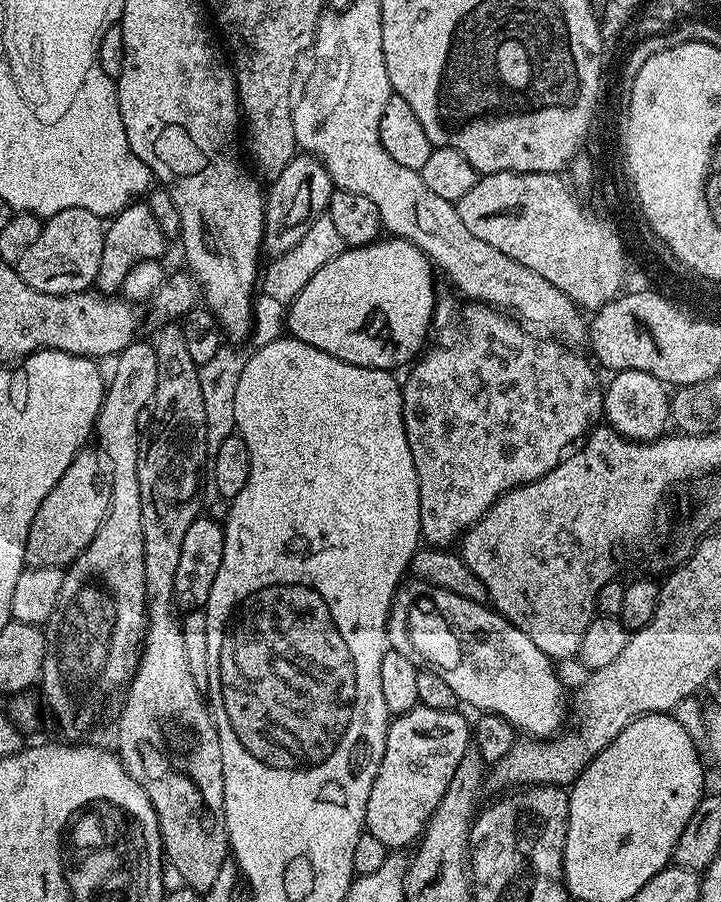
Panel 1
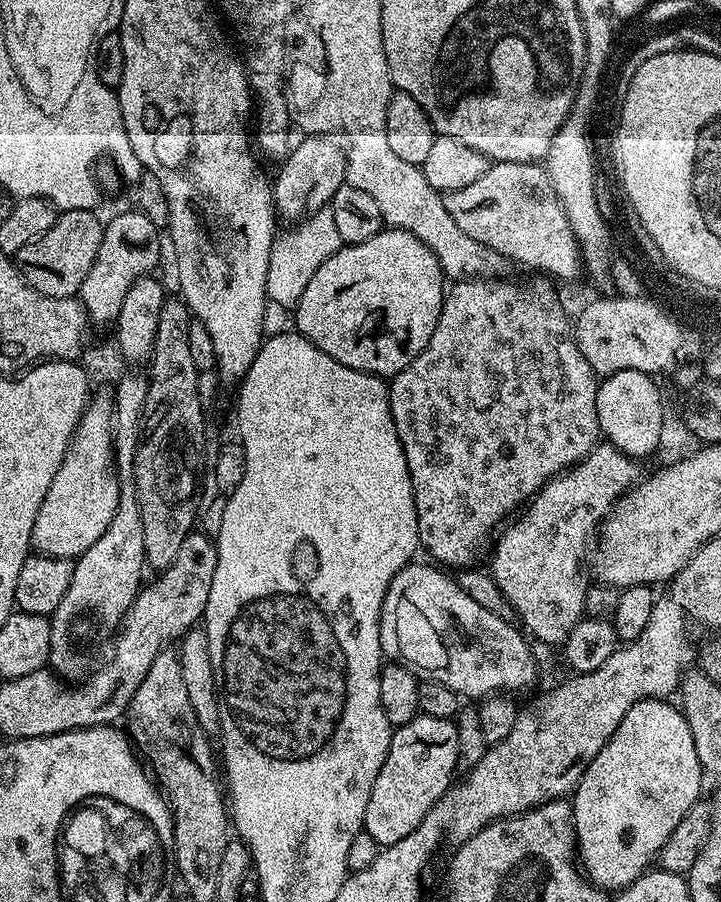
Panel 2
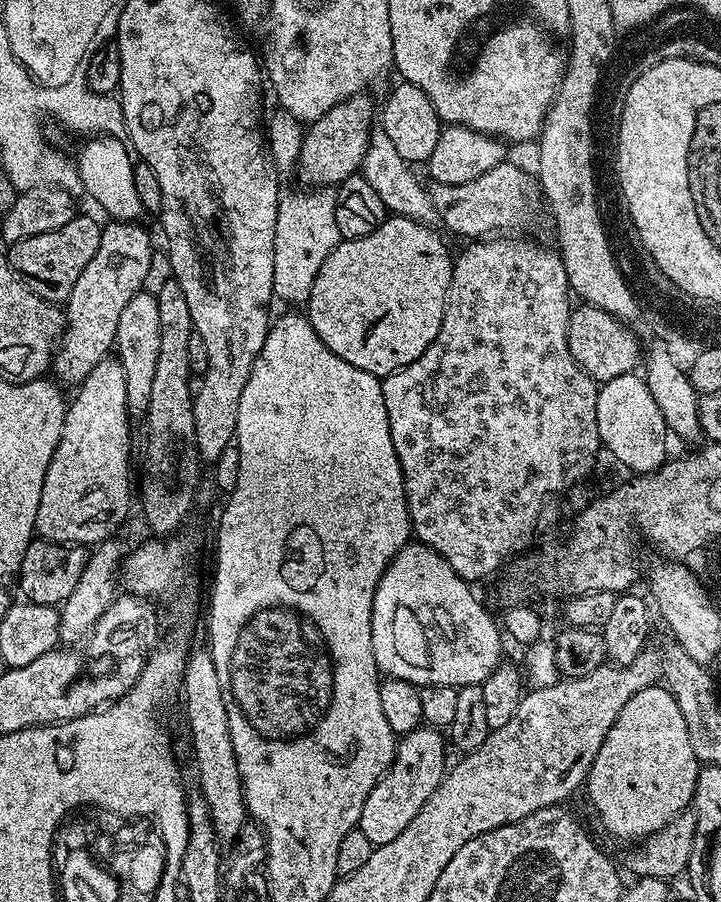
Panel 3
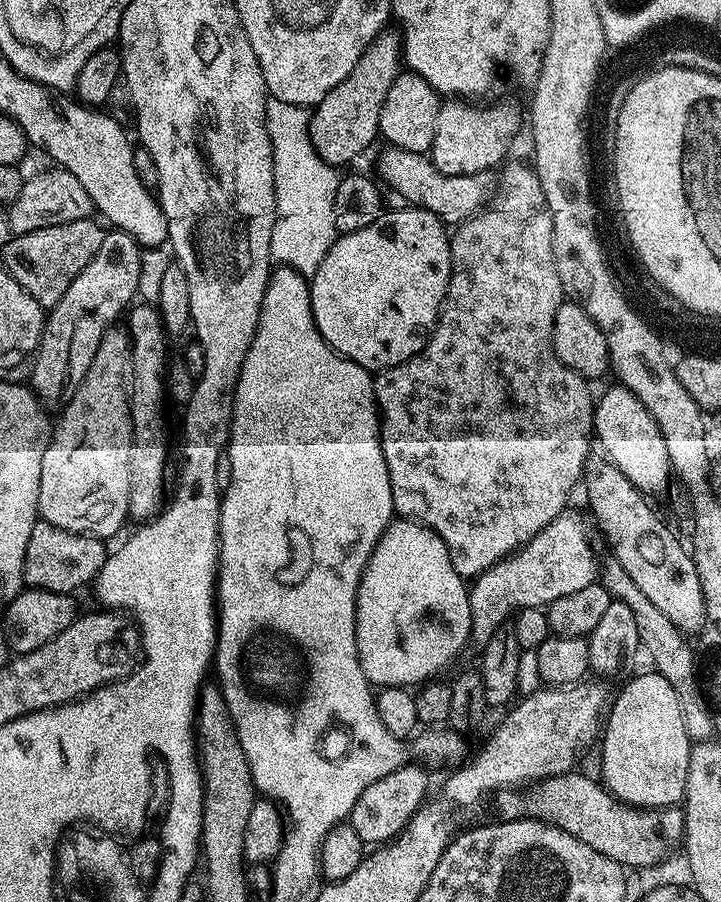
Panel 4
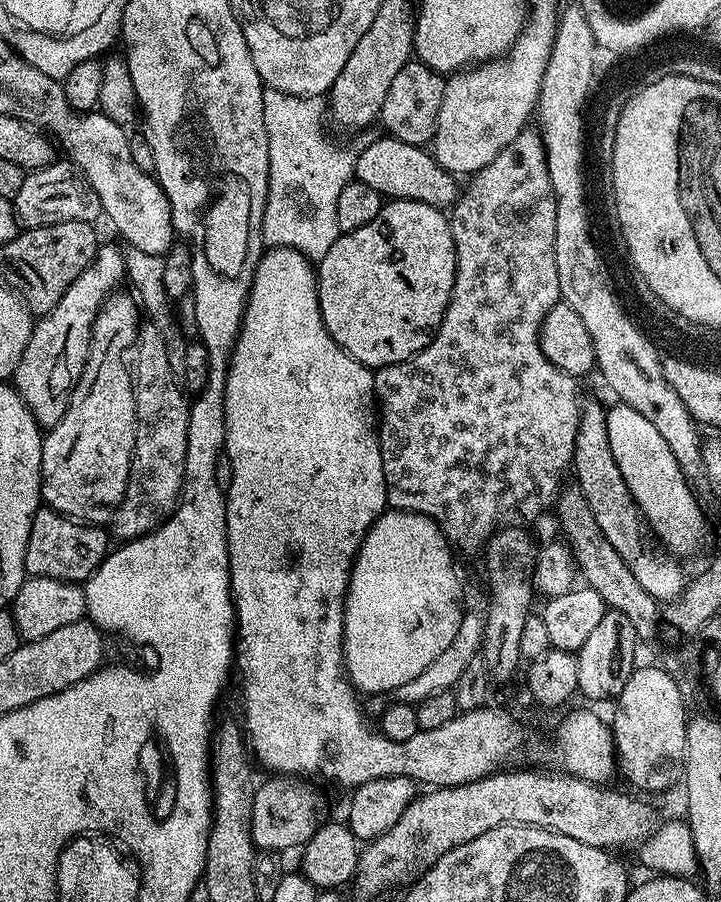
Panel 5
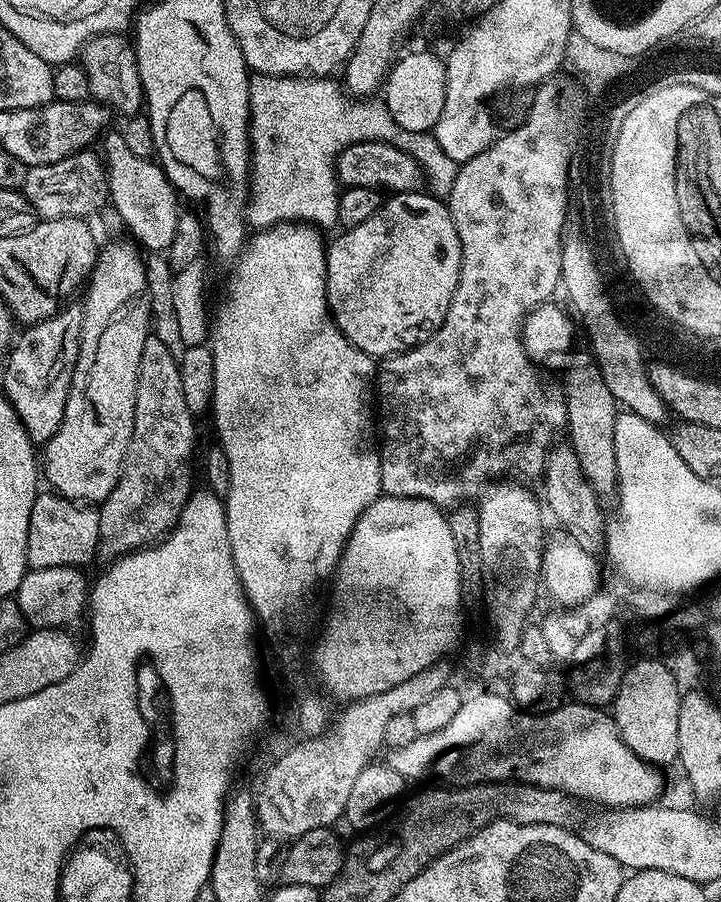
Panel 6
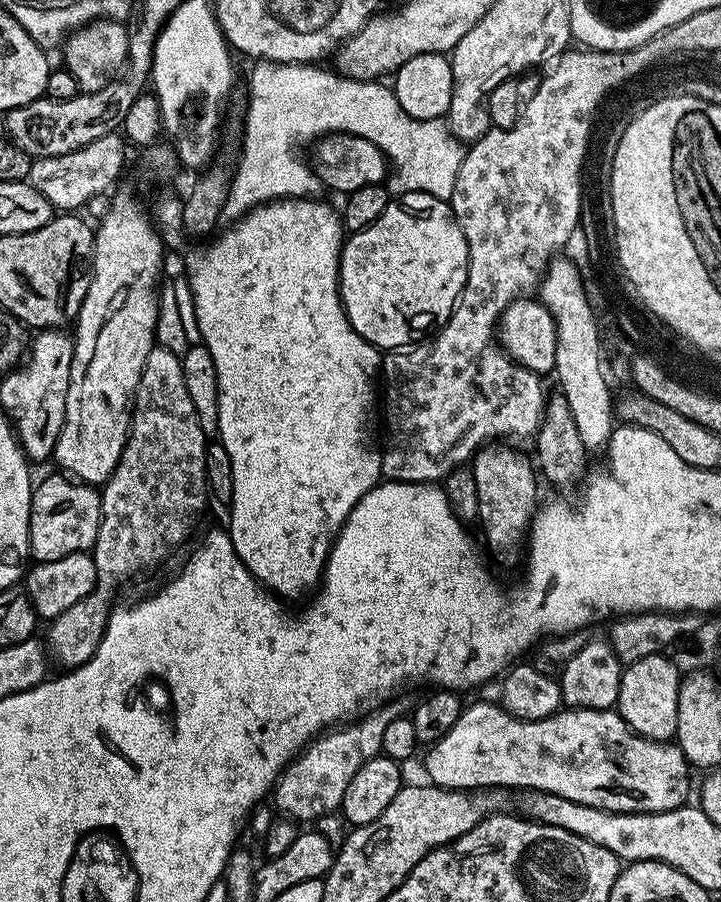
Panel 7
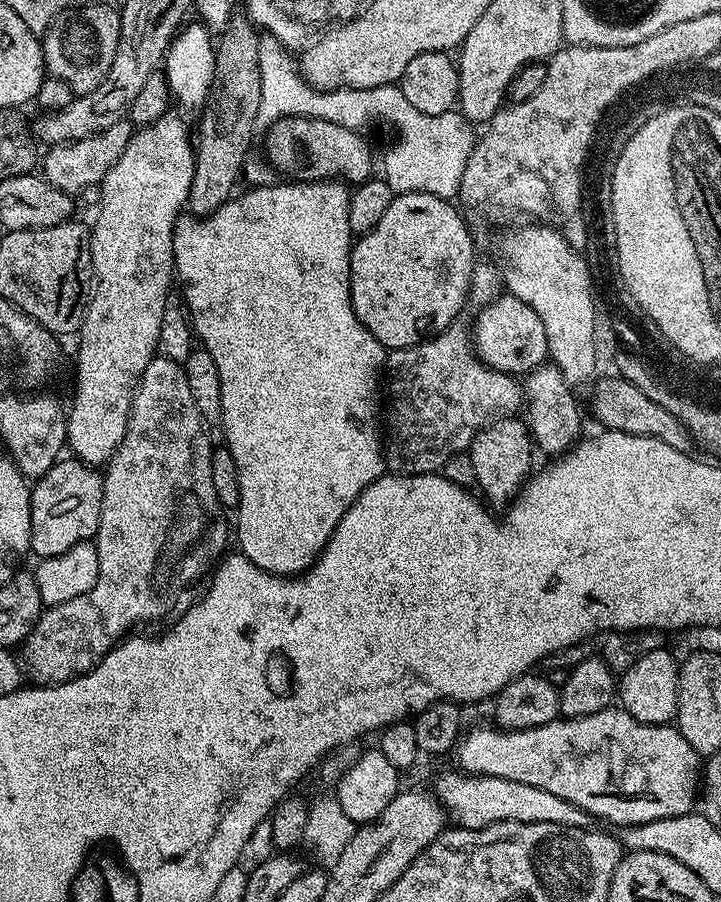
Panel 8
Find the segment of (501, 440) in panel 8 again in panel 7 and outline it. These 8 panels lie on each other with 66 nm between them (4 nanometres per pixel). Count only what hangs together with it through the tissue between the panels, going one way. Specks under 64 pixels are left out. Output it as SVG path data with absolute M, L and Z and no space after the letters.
M492 442L480 449L472 458L470 467L474 474L474 486L478 486L478 524L484 527L484 540L492 547L496 560L504 568L516 564L516 555L521 555L528 539L528 530L532 527L532 517L538 511L536 504L536 480L538 472L533 461L519 452L519 447L509 446L504 442Z

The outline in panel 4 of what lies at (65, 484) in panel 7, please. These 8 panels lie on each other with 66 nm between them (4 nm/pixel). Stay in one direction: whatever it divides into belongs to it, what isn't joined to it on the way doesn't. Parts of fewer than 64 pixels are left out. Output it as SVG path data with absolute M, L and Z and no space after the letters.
M37 519L34 530L30 530L30 542L26 542L25 585L65 594L75 593L75 588L80 588L83 584L91 585L108 561L109 549L104 548L104 544L101 537L74 534L70 530L62 530L58 526L50 526L50 522Z

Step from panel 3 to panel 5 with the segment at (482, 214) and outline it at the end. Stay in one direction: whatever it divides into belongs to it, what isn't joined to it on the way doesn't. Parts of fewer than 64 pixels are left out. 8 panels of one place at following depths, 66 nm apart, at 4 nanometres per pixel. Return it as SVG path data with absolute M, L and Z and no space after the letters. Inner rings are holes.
M387 134L381 140L372 140L360 152L356 160L355 179L374 186L381 197L393 200L417 200L444 210L455 205L458 199L457 177L437 162L427 147L396 140ZM448 204L448 205L447 205Z

